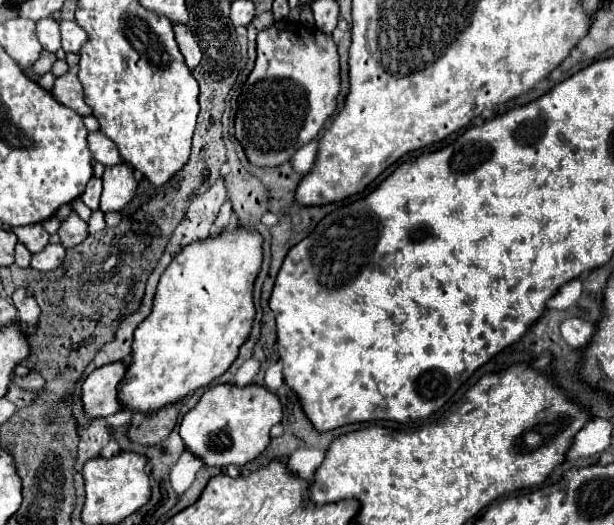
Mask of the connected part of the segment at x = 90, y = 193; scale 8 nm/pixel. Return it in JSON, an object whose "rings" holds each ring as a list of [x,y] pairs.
{"rings":[[[93,176],[88,182],[85,192],[82,194],[81,198],[89,208],[91,212],[97,212],[99,210],[100,196],[102,193],[102,180],[97,176]]]}

